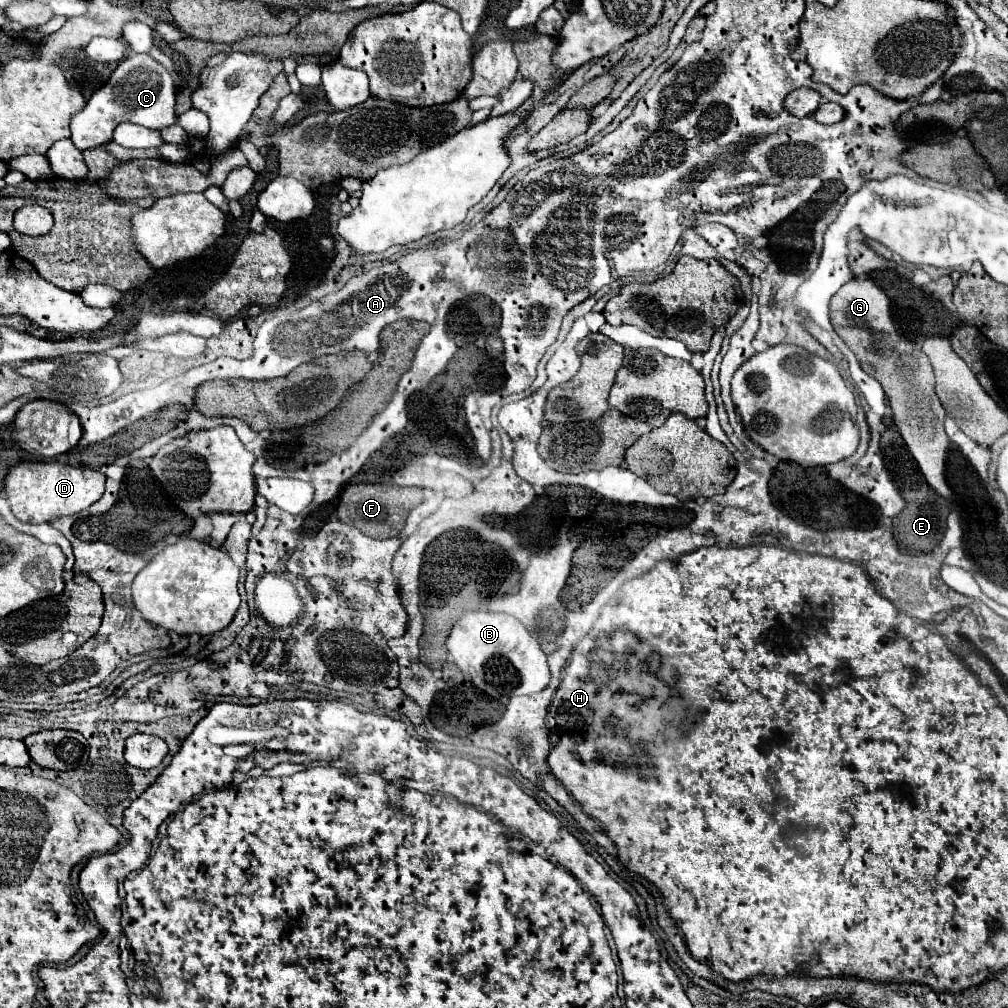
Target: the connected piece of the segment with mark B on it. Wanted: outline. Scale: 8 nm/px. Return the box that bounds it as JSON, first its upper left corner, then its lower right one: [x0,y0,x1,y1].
[446,611,550,701]

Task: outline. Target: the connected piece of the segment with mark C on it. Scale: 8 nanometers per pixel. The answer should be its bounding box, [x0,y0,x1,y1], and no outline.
[70,53,176,151]

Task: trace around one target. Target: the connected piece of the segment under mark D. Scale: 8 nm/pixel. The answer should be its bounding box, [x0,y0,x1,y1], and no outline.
[6,461,106,523]

